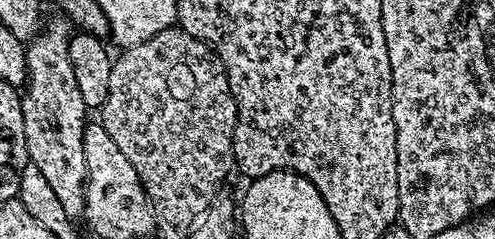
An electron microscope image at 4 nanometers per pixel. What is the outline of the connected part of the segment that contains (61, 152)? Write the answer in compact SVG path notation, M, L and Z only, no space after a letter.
M65 22L62 23L48 24L31 43L25 44L27 75L20 98L30 162L40 169L40 173L44 173L56 197L60 197L64 213L78 217L86 209L86 162L82 130L88 122L88 109L80 97L80 88L76 86L72 61L68 61L72 31Z

